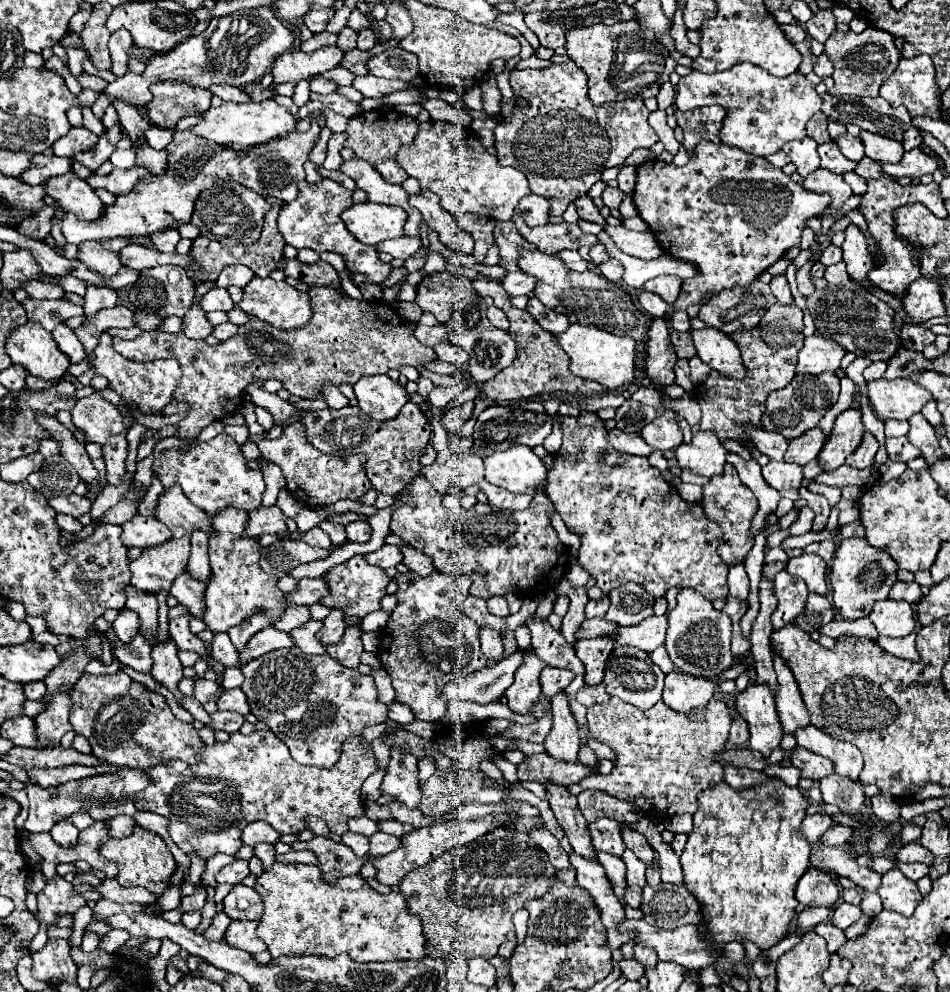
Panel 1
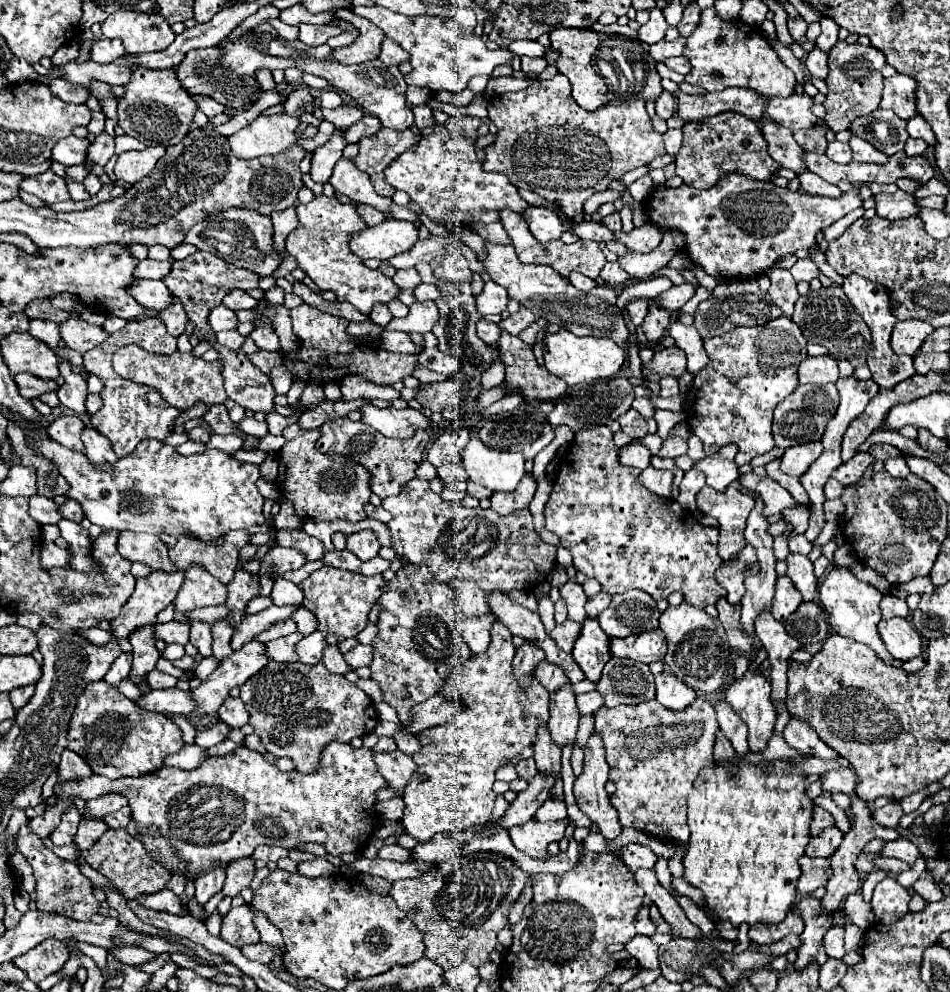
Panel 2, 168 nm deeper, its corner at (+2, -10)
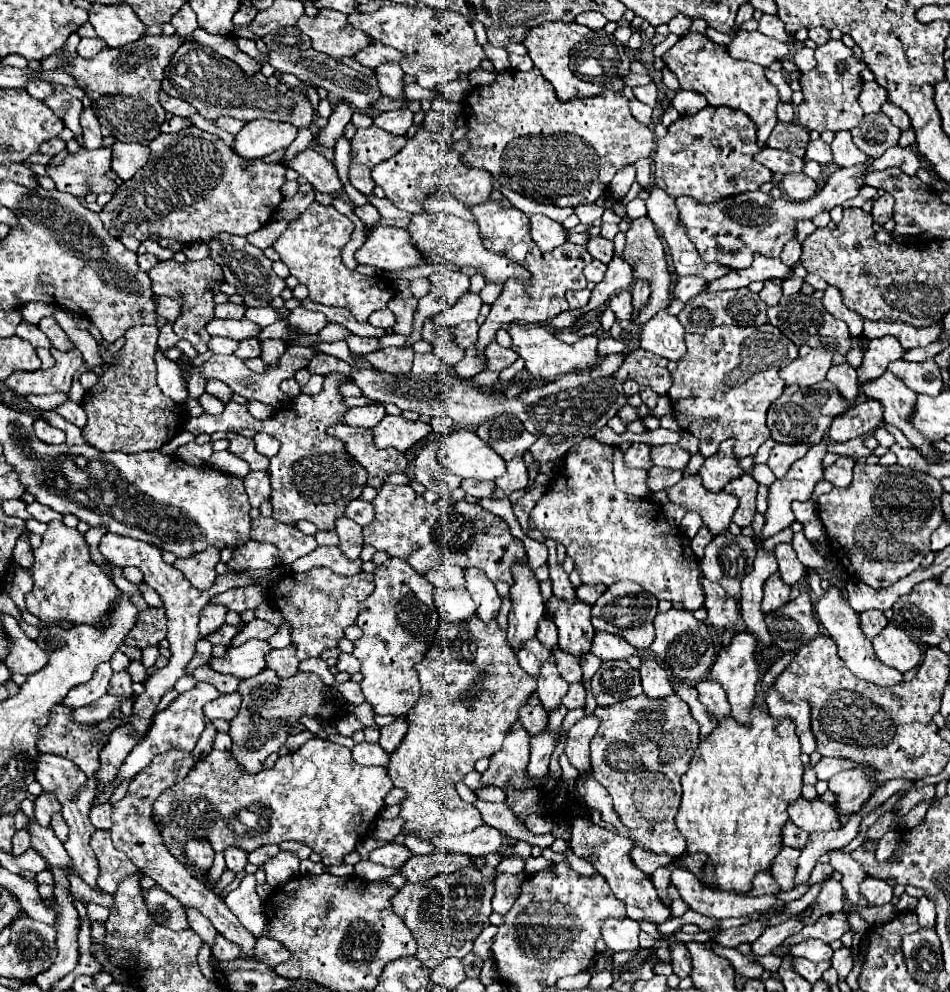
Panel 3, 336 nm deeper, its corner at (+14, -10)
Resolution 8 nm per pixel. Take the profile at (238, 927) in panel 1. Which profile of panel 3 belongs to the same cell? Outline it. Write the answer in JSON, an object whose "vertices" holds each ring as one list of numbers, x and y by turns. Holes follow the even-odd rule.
{"vertices":[[256,938,252,956,258,958,260,962,268,962,268,966,274,968,276,964,286,962,290,958,290,950,272,938]]}

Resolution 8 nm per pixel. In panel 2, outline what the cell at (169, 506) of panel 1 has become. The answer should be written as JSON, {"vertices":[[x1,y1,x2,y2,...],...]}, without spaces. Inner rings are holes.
{"vertices":[[246,530,228,532,226,538,218,538,214,542,202,542,190,536,180,536,178,544,170,548,170,558,178,566,180,572,198,564,222,584,228,584,236,572,238,552,248,544,250,534]]}

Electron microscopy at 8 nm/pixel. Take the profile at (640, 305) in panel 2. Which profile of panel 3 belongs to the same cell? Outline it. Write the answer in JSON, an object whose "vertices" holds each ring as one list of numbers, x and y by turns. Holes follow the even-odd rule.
{"vertices":[[622,290,620,294,612,296,608,300,608,306,612,308,612,312,616,314,616,318,620,320,630,320,632,318,632,296,630,296,630,290]]}

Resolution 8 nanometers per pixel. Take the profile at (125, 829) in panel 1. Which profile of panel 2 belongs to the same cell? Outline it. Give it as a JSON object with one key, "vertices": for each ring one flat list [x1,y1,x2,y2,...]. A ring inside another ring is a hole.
{"vertices":[[82,818,80,820,80,826,76,830,76,838,74,838,74,844,80,848,80,850,88,850,90,846,94,846,94,842,108,830,108,826,104,822,96,822,96,820,86,820]]}

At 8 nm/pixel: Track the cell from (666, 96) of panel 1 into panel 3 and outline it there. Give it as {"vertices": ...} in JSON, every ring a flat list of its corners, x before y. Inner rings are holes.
{"vertices":[[656,84,636,86,636,88,634,88,634,96,636,96,640,102,648,104,650,108,656,108,656,104,658,104,658,88,656,88]]}

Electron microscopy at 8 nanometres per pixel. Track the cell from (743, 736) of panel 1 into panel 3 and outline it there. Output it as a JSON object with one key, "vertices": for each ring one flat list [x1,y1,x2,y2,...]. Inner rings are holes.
{"vertices":[[704,678,702,682,696,684,698,690,698,700,712,712,716,714,716,720,722,722,730,714,730,704,724,696,724,690,720,684,712,682,712,678]]}

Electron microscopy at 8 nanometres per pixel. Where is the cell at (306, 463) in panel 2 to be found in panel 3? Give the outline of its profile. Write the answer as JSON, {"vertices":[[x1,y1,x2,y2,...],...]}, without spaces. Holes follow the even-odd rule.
{"vertices":[[328,374,324,380,324,388,316,396,300,394,296,402,280,408,274,416,258,420,240,404,228,402,224,412,218,416,202,414,196,418,188,418,184,430,192,434,214,434,214,432,234,431,243,429,258,430,274,436,282,448,270,458,270,484,272,496,270,504,274,508,274,518,284,524,294,524,296,520,308,520,318,526,318,530,334,530,336,520,344,516,344,508,350,500,362,494,366,486,366,470,346,452,344,444,326,434,326,428,338,424,342,414,348,410,342,404,342,396,338,392,338,384,342,380,350,380,344,374]]}

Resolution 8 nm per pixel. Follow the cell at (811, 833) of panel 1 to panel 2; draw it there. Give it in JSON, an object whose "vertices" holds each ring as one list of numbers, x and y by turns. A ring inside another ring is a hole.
{"vertices":[[814,806,812,824,810,824,810,834,812,834,812,836,816,836,816,834,820,834,824,828,828,828,828,826,832,826,832,824,834,824,832,814,830,814,830,812,826,812,826,810,824,810,824,808,820,808,820,806]]}

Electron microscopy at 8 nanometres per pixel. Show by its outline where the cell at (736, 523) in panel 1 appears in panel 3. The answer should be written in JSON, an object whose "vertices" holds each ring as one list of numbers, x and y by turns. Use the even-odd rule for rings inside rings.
{"vertices":[[700,476,682,478,678,484,670,486,668,498,670,498,670,502,684,506,686,510,698,512,704,520,704,526,714,536,728,532,728,526,730,526,732,516,738,506,738,498,728,492,718,492,718,494,708,492,702,486]]}

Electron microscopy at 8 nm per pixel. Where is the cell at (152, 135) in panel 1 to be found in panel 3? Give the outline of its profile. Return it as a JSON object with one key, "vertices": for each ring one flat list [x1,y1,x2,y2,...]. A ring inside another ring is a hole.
{"vertices":[[102,146,98,150,80,150,74,156,68,156,60,166,46,166,48,176,56,182,60,192,68,192,72,196,86,196,88,186,96,194,114,192,118,186,114,180,102,180,110,170,110,146]]}

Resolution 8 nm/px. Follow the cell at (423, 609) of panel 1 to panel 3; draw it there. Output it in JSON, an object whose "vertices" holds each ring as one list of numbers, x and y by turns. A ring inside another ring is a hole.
{"vertices":[[390,558,386,564,378,566,374,572,374,592,370,598,360,602,358,626,362,628,362,638,354,642,354,656,362,662,362,692,366,702,372,704,376,714,390,714,390,716,404,716,420,698,420,682,416,674,416,664,426,658,434,632,438,630,440,618,434,606,434,586,420,574,412,570,412,566,400,558]]}

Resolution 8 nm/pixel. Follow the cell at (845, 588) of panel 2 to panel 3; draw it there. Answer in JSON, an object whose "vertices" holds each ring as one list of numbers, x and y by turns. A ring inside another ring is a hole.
{"vertices":[[828,586,828,590,824,590,824,594,820,596,820,600,814,604,814,610,818,614,818,620,822,622,822,626,828,630,828,634,834,638,840,658,844,660,844,664,862,680,874,682,878,686,894,686,896,682,902,680,902,672,898,672,896,668,888,668,884,662,880,662,872,650,872,642,864,636,862,628,860,628,860,614,852,610,848,596,842,594,842,590,838,586]]}

